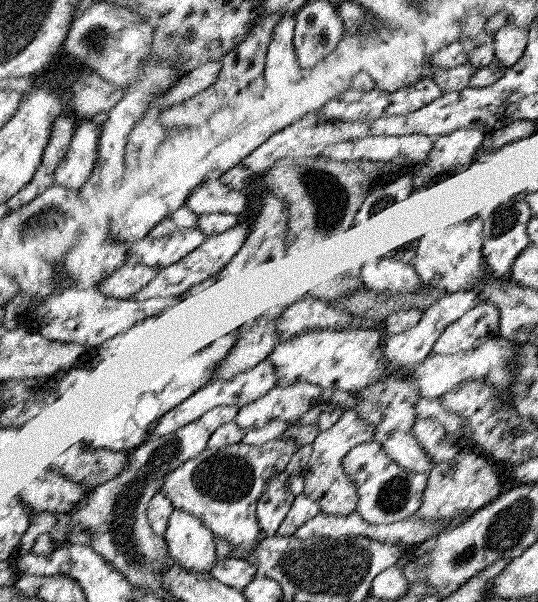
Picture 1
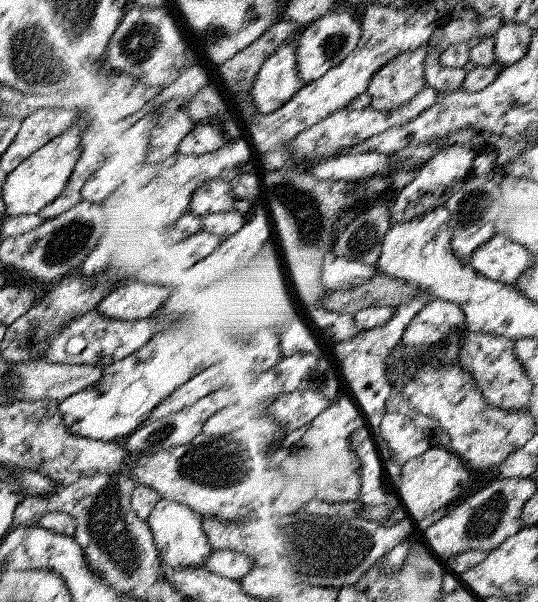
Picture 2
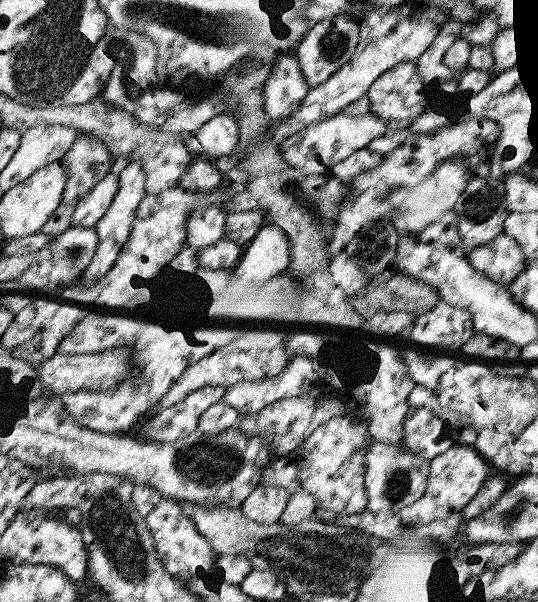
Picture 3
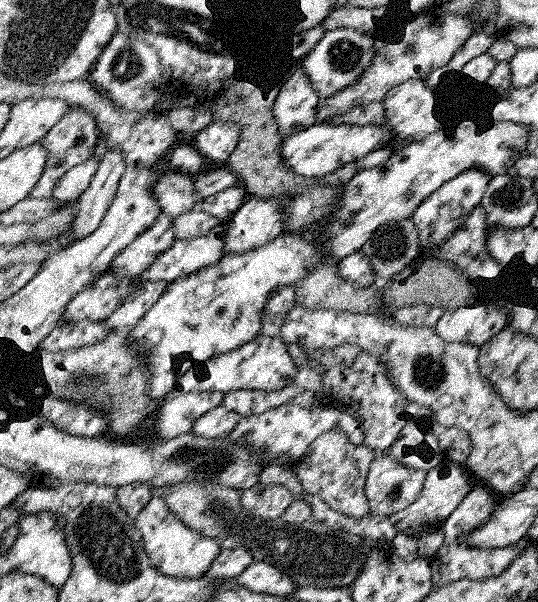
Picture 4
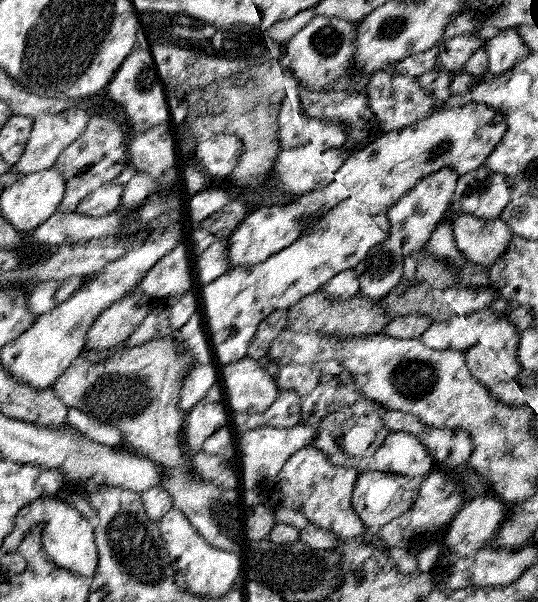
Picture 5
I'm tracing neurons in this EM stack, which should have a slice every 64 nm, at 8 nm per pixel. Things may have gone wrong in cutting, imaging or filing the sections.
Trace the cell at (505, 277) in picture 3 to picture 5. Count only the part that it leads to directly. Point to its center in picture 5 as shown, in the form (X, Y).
(480, 241)

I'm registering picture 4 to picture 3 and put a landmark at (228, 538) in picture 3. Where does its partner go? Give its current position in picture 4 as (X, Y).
(224, 530)

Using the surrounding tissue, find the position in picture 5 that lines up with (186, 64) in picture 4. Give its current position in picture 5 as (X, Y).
(189, 72)

